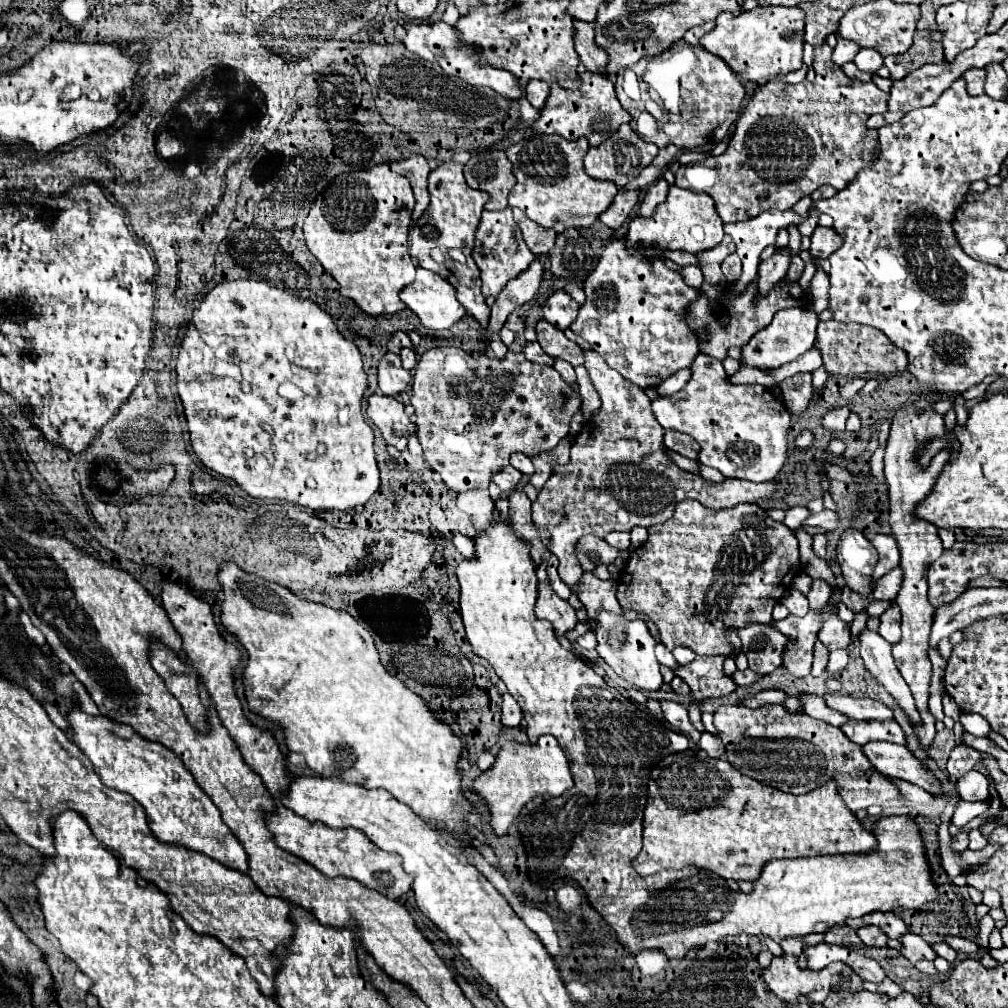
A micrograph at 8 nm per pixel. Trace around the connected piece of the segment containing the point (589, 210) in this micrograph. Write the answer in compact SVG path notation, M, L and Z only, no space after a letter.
M537 135L511 145L507 157L513 163L517 183L509 193L509 205L519 207L531 221L557 233L569 227L581 229L593 225L619 189L611 181L597 181L585 173L583 157L587 149L589 143L585 139L567 141L559 135Z

